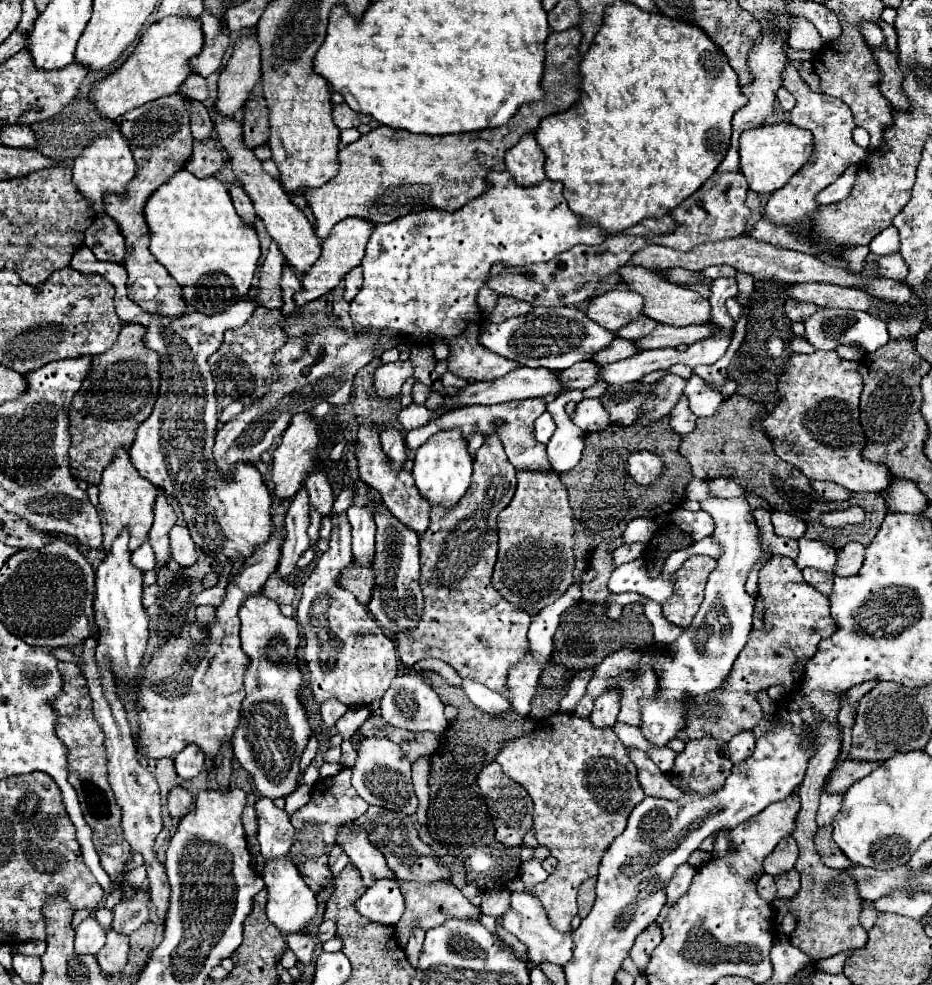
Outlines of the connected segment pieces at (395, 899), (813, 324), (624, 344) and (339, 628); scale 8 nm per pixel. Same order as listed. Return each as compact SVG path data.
M378 880L374 882L364 896L356 900L356 910L376 924L384 926L396 926L402 912L404 912L404 900L398 882L394 880Z
M818 308L818 312L814 316L810 316L806 322L806 340L818 348L818 350L834 350L840 344L858 344L862 346L866 352L874 352L880 346L884 346L888 342L888 326L872 316L870 312L852 312L852 310L830 310L830 308Z
M618 336L608 348L604 348L596 356L592 356L592 360L598 362L598 364L612 364L612 362L630 358L630 356L634 356L638 352L640 352L640 348L636 348L634 340L626 340L626 338Z
M344 512L338 516L332 516L332 524L334 524L334 528L332 528L332 536L330 536L330 548L328 548L328 552L324 552L320 556L318 566L302 584L302 598L300 598L300 604L296 610L296 618L298 618L298 624L302 626L302 634L304 634L304 664L306 664L310 682L312 682L314 700L318 704L322 704L324 700L336 698L342 704L346 704L348 708L368 706L372 700L384 696L384 692L390 688L392 680L398 674L396 644L390 636L386 636L382 632L380 624L376 624L376 620L372 620L372 614L366 610L368 606L356 602L356 596L352 596L348 590L340 588L340 572L344 572L344 568L348 568L352 564L350 524L348 524L348 518Z

